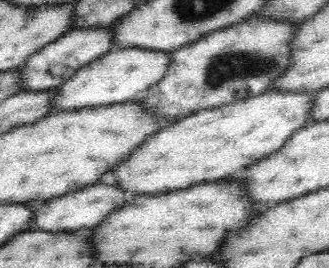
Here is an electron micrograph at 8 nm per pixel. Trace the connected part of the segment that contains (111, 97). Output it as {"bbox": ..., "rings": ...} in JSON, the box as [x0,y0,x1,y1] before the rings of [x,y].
{"bbox":[53,48,171,112],"rings":[[[115,48],[105,56],[93,60],[91,64],[79,68],[69,80],[53,89],[53,112],[76,111],[79,109],[104,107],[112,104],[133,101],[144,97],[153,84],[157,84],[171,62],[171,53],[144,48]]]}

